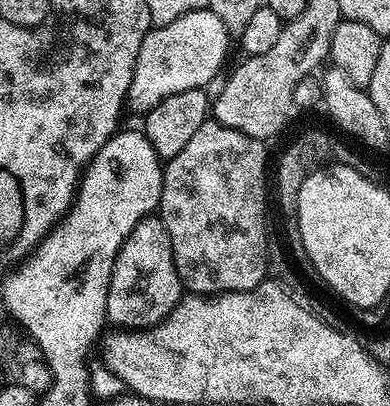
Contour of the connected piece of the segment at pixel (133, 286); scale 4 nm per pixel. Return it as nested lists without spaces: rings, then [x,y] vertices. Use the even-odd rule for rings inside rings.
[[[147,216],[127,236],[127,240],[121,245],[117,259],[113,265],[113,279],[109,285],[109,312],[108,321],[116,327],[144,328],[155,326],[165,321],[166,316],[177,307],[177,303],[183,297],[181,277],[177,275],[175,260],[171,252],[171,236],[167,228],[162,224],[160,217]]]

